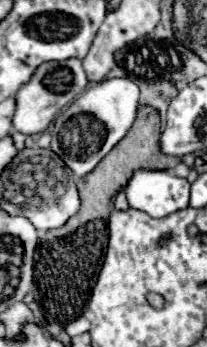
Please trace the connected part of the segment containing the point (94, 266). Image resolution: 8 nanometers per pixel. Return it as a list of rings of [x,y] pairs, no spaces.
[[[152,109],[146,115],[138,113],[124,141],[120,141],[120,145],[116,145],[116,149],[112,149],[112,153],[108,153],[108,157],[104,157],[92,173],[88,173],[88,177],[78,181],[82,199],[80,211],[62,227],[40,233],[34,253],[36,303],[42,307],[48,323],[68,325],[84,313],[108,249],[106,223],[114,211],[114,197],[126,187],[132,173],[136,169],[174,169],[178,163],[182,163],[182,157],[168,157],[166,153],[160,153],[160,113],[158,109]]]

